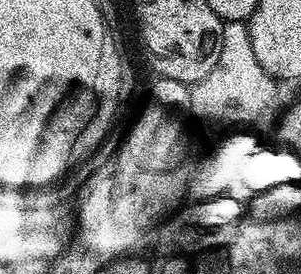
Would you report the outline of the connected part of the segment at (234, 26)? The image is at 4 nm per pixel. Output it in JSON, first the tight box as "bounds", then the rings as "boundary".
{"bounds":[188,21,279,127],"boundary":[[[227,21],[222,26],[222,46],[220,47],[220,59],[216,59],[216,67],[212,67],[212,71],[208,71],[208,75],[204,75],[204,79],[200,79],[195,85],[189,86],[190,103],[188,106],[189,112],[194,112],[193,115],[198,119],[205,119],[211,123],[219,123],[218,121],[227,121],[230,127],[250,127],[253,121],[258,121],[274,104],[278,101],[279,82],[275,80],[271,73],[264,71],[264,67],[260,67],[260,63],[256,60],[256,54],[252,52],[252,39],[250,38],[250,26],[245,21]]]}

